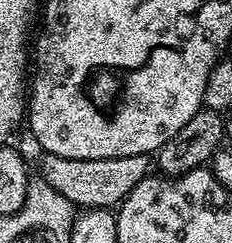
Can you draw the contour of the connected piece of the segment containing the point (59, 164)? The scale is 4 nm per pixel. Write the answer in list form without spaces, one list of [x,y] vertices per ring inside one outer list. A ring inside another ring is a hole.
[[[42,155],[41,176],[50,189],[61,195],[62,201],[81,210],[91,208],[116,209],[131,194],[139,181],[145,179],[145,156],[124,156],[123,158],[59,158]],[[79,206],[79,207],[78,207]]]

